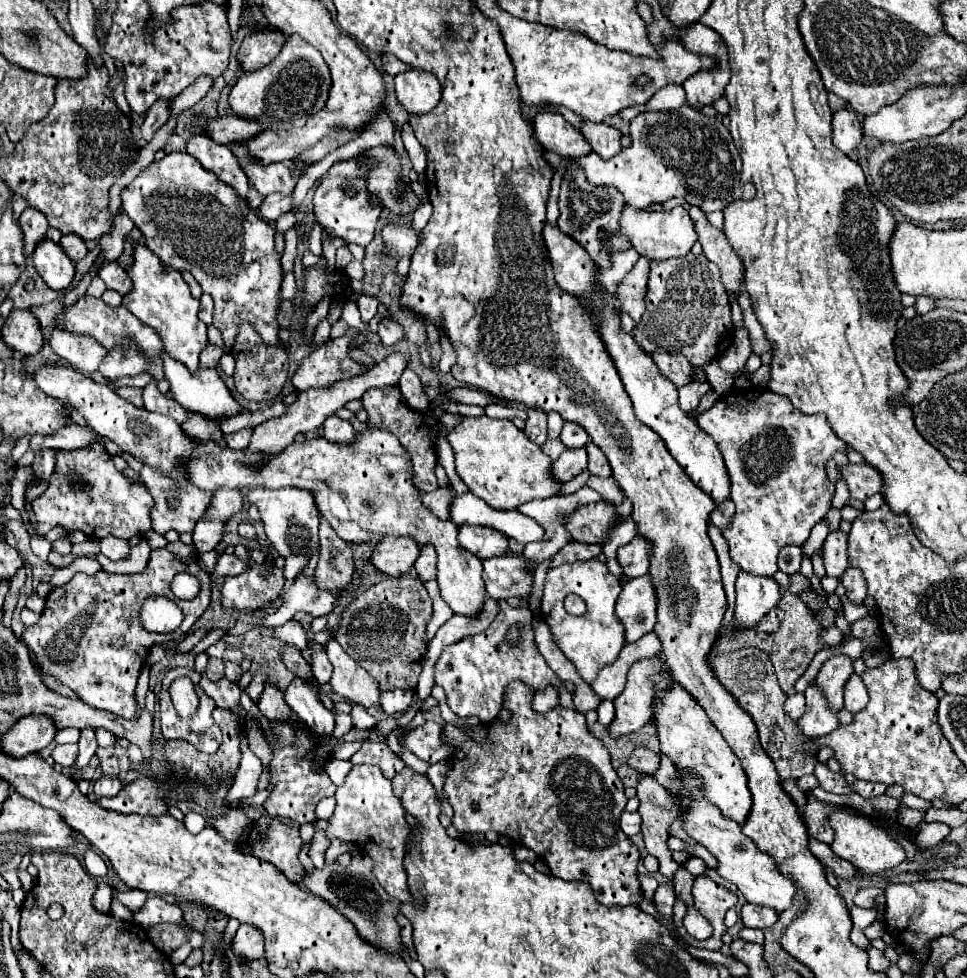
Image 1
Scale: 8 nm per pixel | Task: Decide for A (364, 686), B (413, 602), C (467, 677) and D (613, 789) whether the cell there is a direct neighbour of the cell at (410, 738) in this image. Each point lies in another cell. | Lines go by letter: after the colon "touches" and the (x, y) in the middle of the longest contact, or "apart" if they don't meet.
A: apart
B: apart
C: apart
D: touches (448, 747)

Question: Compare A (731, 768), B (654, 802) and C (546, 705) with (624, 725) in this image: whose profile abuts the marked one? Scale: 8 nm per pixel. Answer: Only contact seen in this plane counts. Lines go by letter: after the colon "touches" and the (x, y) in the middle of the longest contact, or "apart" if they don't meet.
A: touches (658, 699)
B: apart
C: apart

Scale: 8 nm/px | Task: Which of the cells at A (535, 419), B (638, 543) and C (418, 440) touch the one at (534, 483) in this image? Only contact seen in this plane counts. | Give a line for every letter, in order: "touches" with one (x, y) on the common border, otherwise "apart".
A: touches (531, 439)
B: apart
C: touches (438, 429)

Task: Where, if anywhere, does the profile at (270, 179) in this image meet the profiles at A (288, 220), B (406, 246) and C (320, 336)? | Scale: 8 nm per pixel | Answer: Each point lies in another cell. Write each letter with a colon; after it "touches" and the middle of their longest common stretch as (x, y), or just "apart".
A: apart
B: apart
C: apart

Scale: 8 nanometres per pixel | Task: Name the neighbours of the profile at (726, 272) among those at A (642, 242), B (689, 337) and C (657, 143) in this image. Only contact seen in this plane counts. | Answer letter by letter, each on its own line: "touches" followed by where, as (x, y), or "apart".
A: touches (693, 224)
B: touches (718, 272)
C: touches (699, 208)

